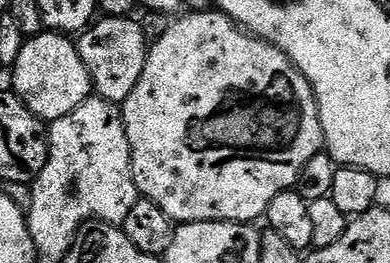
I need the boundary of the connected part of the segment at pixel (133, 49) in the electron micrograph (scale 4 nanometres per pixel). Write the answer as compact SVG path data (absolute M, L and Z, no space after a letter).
M99 17L78 36L77 46L81 61L85 61L85 69L89 69L94 94L116 105L124 103L129 93L137 89L137 81L141 81L141 73L145 69L149 38L147 39L146 33L143 32L142 25L135 17Z

